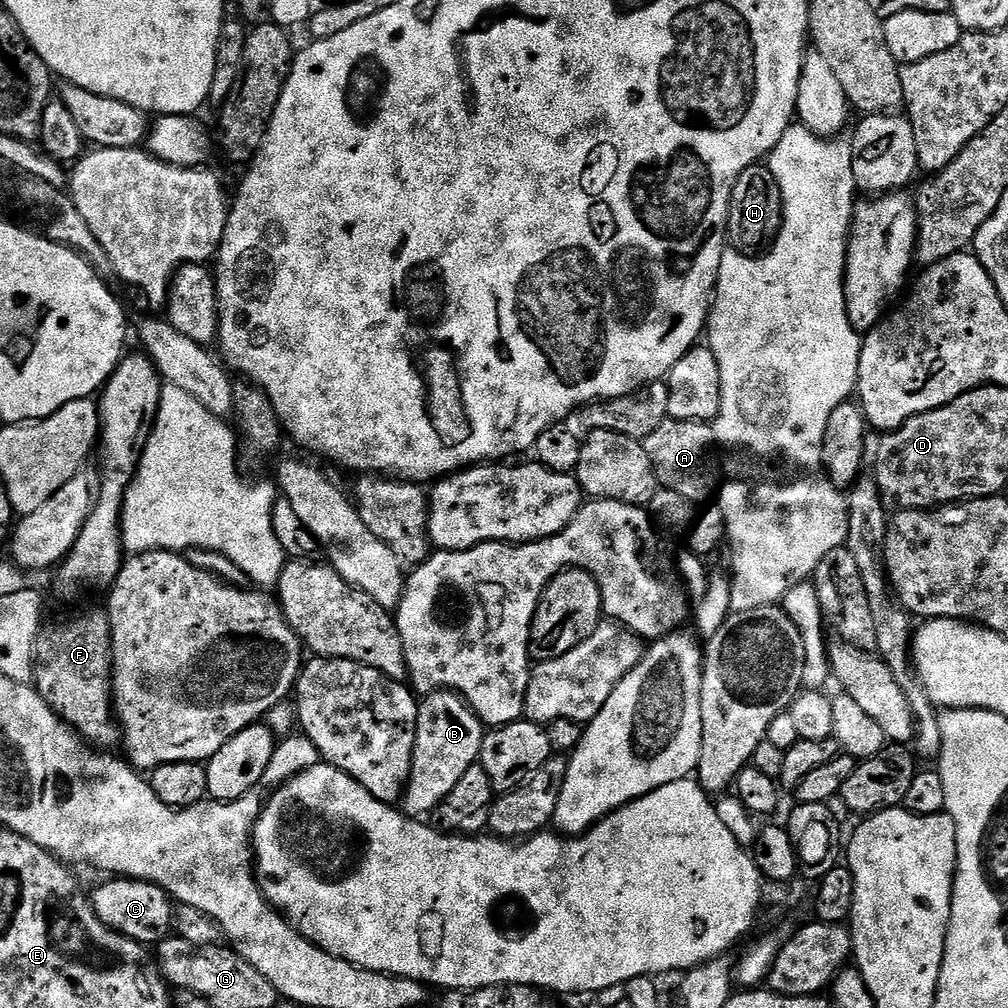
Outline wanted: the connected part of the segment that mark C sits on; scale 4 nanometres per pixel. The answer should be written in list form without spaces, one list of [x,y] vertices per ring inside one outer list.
[[[108,878],[105,884],[97,886],[90,892],[94,914],[107,928],[120,932],[126,938],[137,940],[145,946],[155,946],[161,940],[169,939],[174,932],[174,901],[164,889],[149,880],[134,880],[131,878]]]

